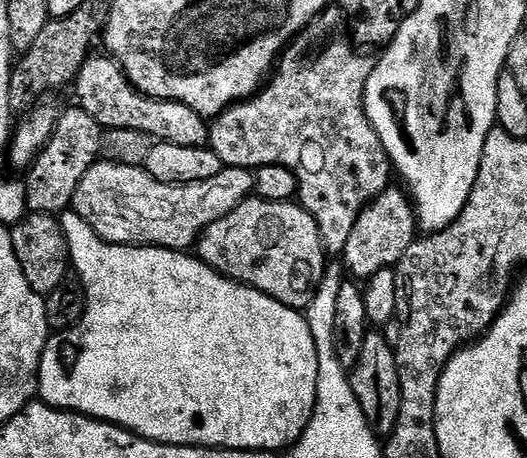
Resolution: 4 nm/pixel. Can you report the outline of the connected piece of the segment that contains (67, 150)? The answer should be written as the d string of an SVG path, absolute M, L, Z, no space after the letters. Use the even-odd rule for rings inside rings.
M81 108L73 109L63 109L59 113L54 134L25 175L26 209L31 214L58 216L69 211L76 196L76 188L80 188L80 180L84 180L88 168L92 168L99 161L104 128L96 120L92 120L88 112Z

